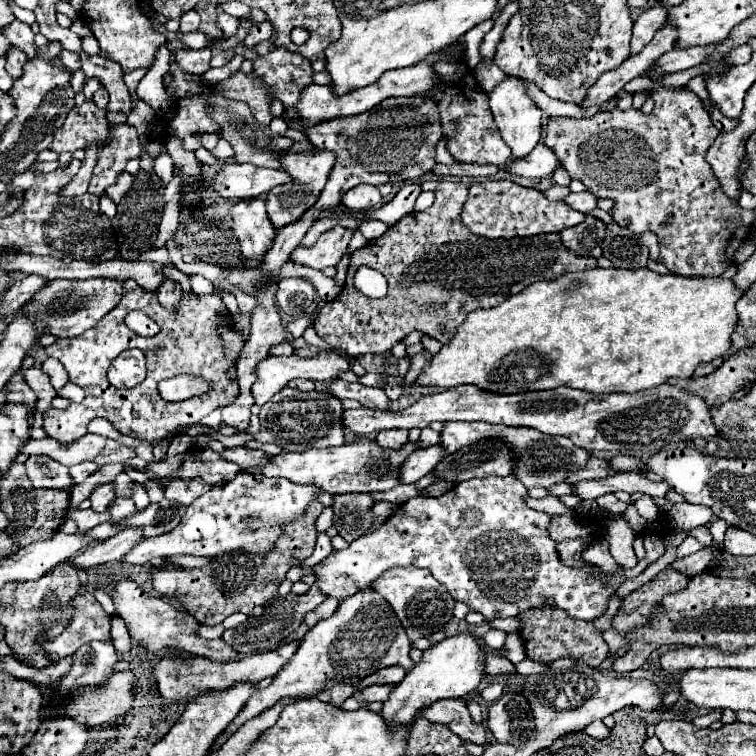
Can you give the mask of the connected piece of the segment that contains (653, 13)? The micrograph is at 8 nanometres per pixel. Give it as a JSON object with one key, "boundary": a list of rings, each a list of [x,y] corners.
{"boundary":[[[657,2],[655,8],[645,10],[637,18],[633,26],[633,36],[631,36],[631,56],[643,50],[643,46],[653,38],[653,34],[665,24],[665,18],[667,18],[667,8],[663,2]]]}

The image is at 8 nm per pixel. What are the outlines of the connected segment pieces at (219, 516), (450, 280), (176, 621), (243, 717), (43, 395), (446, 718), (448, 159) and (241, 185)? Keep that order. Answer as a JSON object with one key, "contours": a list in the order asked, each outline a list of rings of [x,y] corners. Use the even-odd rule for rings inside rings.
{"contours":[[[[237,474],[229,484],[215,486],[213,490],[199,496],[193,504],[187,506],[181,522],[161,536],[141,540],[127,556],[123,556],[123,564],[141,566],[155,556],[175,556],[175,554],[193,554],[193,556],[215,556],[231,550],[249,550],[259,556],[267,556],[283,532],[281,526],[299,518],[307,504],[317,500],[315,494],[321,488],[309,484],[295,484],[285,478],[267,478],[261,474]]],[[[441,180],[435,188],[435,202],[431,208],[423,212],[411,212],[403,216],[397,224],[393,224],[381,238],[369,242],[361,250],[351,254],[351,266],[347,272],[345,288],[333,302],[325,304],[315,320],[315,332],[325,338],[331,346],[343,348],[351,356],[361,356],[367,352],[385,354],[393,344],[403,340],[413,330],[419,330],[441,344],[449,342],[457,330],[457,326],[465,320],[465,316],[477,308],[493,308],[513,294],[519,294],[529,284],[541,278],[555,278],[567,272],[581,272],[597,266],[593,258],[579,258],[573,256],[563,244],[559,234],[539,234],[527,238],[511,238],[511,240],[491,240],[483,236],[471,234],[463,222],[461,212],[467,200],[467,184],[463,182],[447,182]],[[361,266],[369,266],[379,270],[389,284],[389,294],[381,300],[367,298],[361,294],[355,284],[353,276]]],[[[119,576],[119,580],[111,582],[107,586],[107,590],[111,592],[117,616],[121,616],[127,622],[129,634],[131,638],[135,638],[141,646],[147,648],[147,652],[159,652],[159,650],[181,650],[181,652],[189,652],[195,656],[205,656],[209,660],[217,660],[217,662],[229,662],[235,660],[237,650],[233,650],[227,642],[219,640],[203,640],[197,636],[199,624],[197,620],[181,606],[181,604],[169,604],[159,596],[149,594],[147,590],[139,588],[135,582],[131,582],[125,576]]],[[[369,586],[367,588],[363,588],[363,590],[359,590],[357,594],[353,594],[353,596],[349,596],[349,598],[345,598],[343,600],[343,604],[337,608],[337,612],[331,616],[331,618],[327,618],[327,620],[321,620],[319,624],[315,624],[305,636],[303,636],[303,640],[299,642],[299,648],[297,648],[297,652],[295,652],[295,656],[281,668],[281,672],[273,678],[273,682],[265,688],[265,690],[259,690],[259,692],[255,692],[255,696],[251,696],[251,700],[247,700],[247,708],[243,708],[243,712],[239,712],[239,716],[235,716],[235,724],[231,724],[231,728],[227,728],[227,732],[223,732],[223,736],[219,736],[219,740],[215,740],[215,748],[211,750],[211,752],[215,752],[215,750],[219,750],[219,746],[231,736],[231,734],[235,734],[237,730],[239,730],[239,726],[243,726],[247,720],[251,720],[251,718],[255,718],[255,716],[259,716],[261,712],[265,712],[265,710],[269,710],[271,706],[275,706],[279,700],[283,700],[283,698],[293,698],[293,700],[307,700],[307,698],[313,698],[313,696],[317,696],[319,692],[323,692],[323,690],[327,690],[327,688],[333,688],[335,684],[351,684],[351,686],[355,686],[359,680],[363,680],[365,676],[369,676],[371,672],[377,672],[377,670],[381,670],[381,668],[389,668],[389,666],[403,666],[405,670],[411,670],[415,664],[411,662],[411,658],[409,658],[409,650],[411,650],[411,642],[409,642],[409,638],[407,638],[407,634],[405,634],[405,630],[403,630],[403,626],[399,624],[399,618],[395,616],[395,612],[393,612],[393,608],[387,604],[387,600],[383,600],[379,594],[375,594]]],[[[27,368],[27,370],[21,370],[25,382],[31,386],[31,390],[37,394],[37,410],[39,412],[45,412],[51,408],[51,400],[57,396],[55,388],[51,386],[49,382],[49,376],[41,370],[41,368]]],[[[439,700],[423,710],[423,718],[439,724],[447,724],[461,740],[479,746],[487,744],[487,732],[483,724],[475,724],[463,700]]],[[[441,138],[441,142],[437,144],[437,154],[435,154],[435,160],[437,160],[439,164],[455,164],[457,160],[449,154],[449,150],[445,148],[445,142],[447,142],[447,140],[445,140],[445,138]]],[[[225,164],[215,174],[211,188],[221,194],[227,200],[239,198],[255,198],[261,194],[267,194],[271,188],[289,182],[291,176],[283,170],[271,170],[271,168],[259,168],[253,164]]]]}

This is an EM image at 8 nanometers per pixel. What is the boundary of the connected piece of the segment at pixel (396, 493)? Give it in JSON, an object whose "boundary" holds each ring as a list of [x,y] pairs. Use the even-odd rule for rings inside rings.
{"boundary":[[[400,484],[395,488],[385,492],[371,492],[371,496],[377,501],[388,501],[395,504],[404,504],[407,500],[421,493],[413,484]]]}

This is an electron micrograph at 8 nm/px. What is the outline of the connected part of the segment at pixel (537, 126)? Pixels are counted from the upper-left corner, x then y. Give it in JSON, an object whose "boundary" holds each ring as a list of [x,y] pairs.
{"boundary":[[[505,76],[501,84],[497,84],[491,94],[489,94],[489,108],[493,112],[493,118],[501,130],[501,136],[505,144],[513,150],[511,158],[521,158],[527,156],[539,142],[541,138],[541,108],[535,104],[535,100],[525,92],[525,80],[523,78],[513,78]]]}

